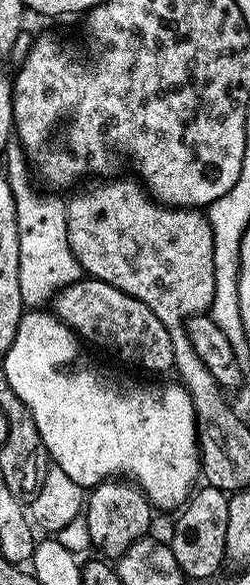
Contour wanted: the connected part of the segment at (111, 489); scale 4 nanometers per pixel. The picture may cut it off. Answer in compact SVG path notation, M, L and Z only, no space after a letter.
M110 477L98 484L89 492L84 503L84 516L88 523L88 535L95 548L99 547L101 554L106 557L117 557L130 548L138 539L147 538L150 527L150 511L152 504L147 499L146 494L138 488L138 484L133 481L123 481L118 477Z

